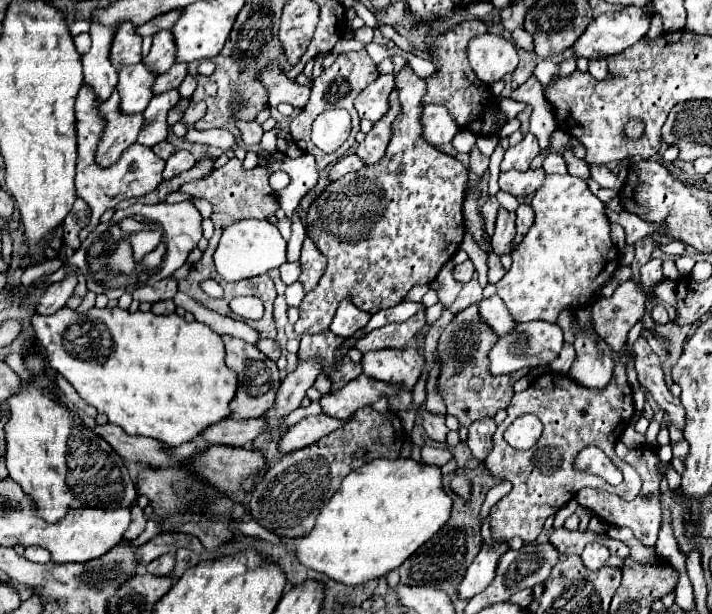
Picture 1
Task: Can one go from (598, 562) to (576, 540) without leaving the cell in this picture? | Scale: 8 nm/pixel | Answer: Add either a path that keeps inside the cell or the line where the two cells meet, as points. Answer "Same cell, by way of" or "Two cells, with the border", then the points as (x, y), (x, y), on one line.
Two cells, with the border (580, 555), (583, 552), (583, 549), (586, 547), (586, 545), (589, 543), (597, 542), (605, 546)

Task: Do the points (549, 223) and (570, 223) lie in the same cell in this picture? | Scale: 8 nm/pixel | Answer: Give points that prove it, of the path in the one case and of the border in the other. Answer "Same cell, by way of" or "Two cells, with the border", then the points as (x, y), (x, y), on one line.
Same cell, by way of (559, 216)

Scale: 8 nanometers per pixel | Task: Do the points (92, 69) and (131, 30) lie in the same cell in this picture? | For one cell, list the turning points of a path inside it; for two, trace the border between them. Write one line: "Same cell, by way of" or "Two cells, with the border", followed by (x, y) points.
Two cells, with the border (118, 70), (116, 70), (115, 66), (111, 63), (110, 52), (113, 39), (115, 38), (116, 30), (118, 30), (120, 24)

